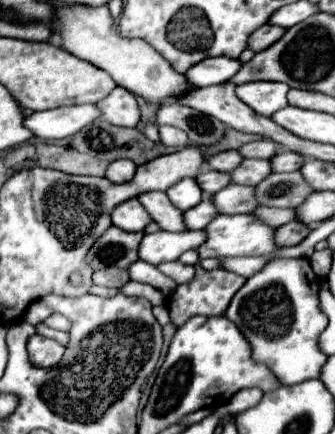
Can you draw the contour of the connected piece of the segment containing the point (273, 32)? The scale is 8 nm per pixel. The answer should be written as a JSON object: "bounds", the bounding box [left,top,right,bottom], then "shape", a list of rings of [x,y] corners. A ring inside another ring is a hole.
{"bounds":[248,23,286,53],"shape":[[[266,23],[266,25],[262,25],[260,29],[256,29],[256,31],[250,35],[250,39],[248,39],[248,47],[250,47],[252,51],[258,53],[258,51],[266,49],[268,45],[276,43],[276,39],[280,39],[284,33],[286,33],[286,31],[284,31],[282,27],[276,27],[276,25]]]}

